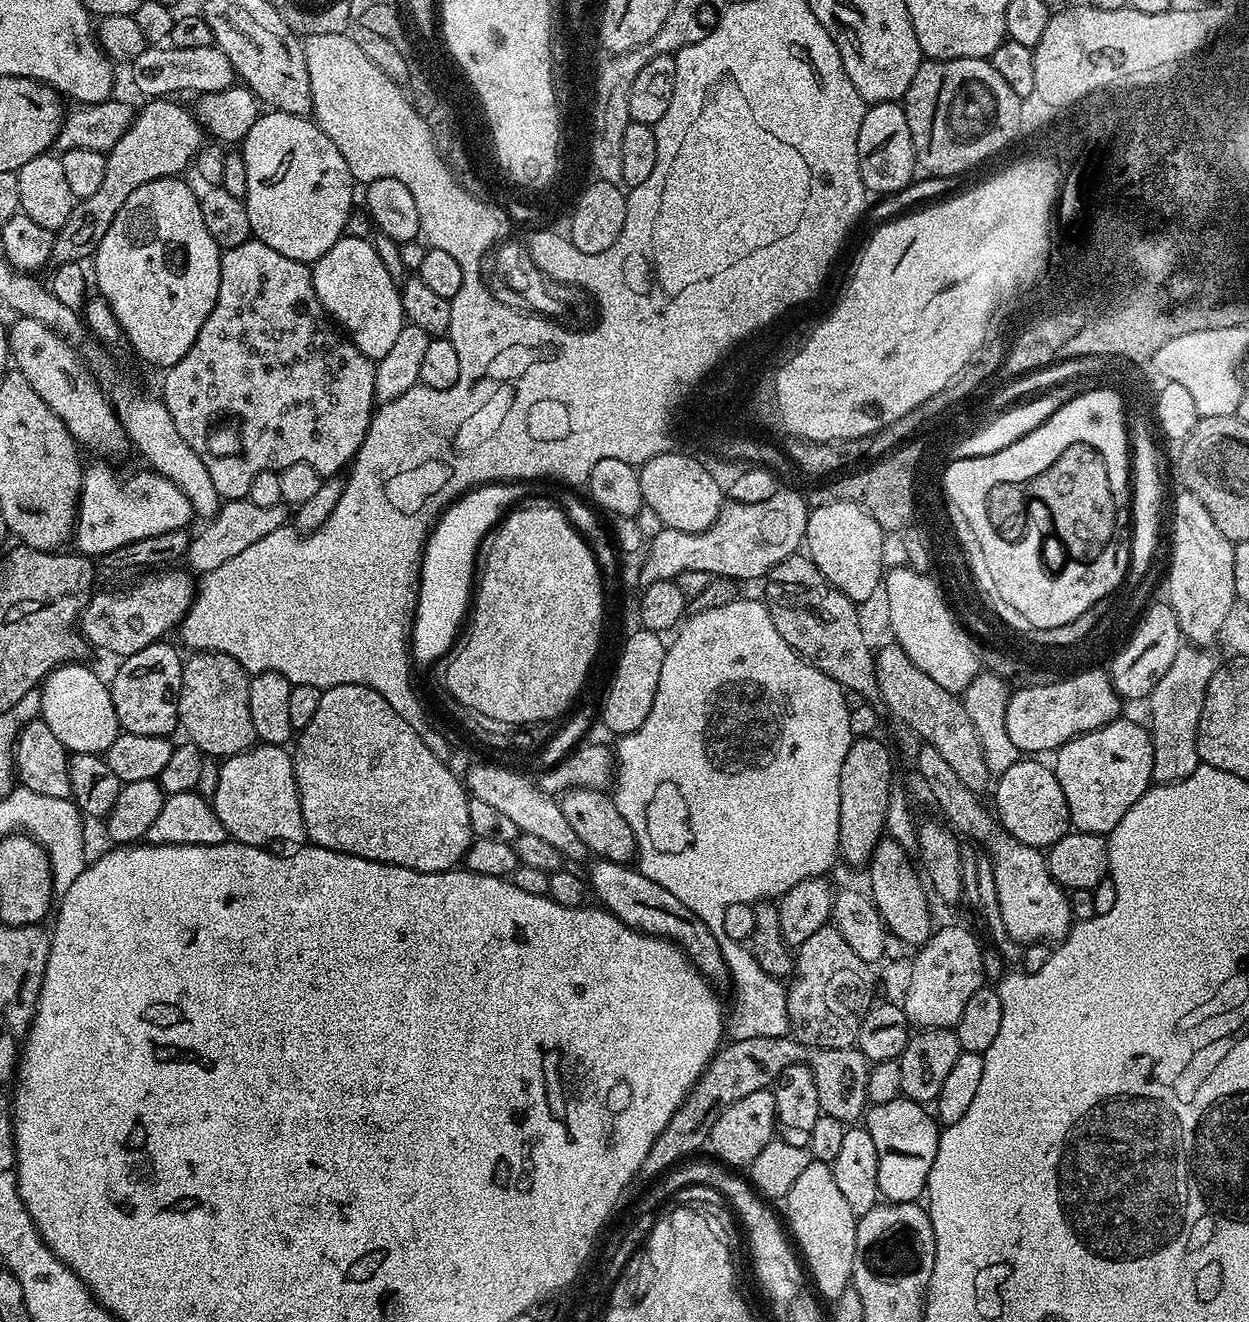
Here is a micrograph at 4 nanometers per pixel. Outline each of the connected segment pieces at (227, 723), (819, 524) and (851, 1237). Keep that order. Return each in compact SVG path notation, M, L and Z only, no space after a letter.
M198 652L193 653L190 658L184 663L182 686L179 688L178 710L181 731L184 730L187 734L185 737L199 746L201 752L209 757L227 758L248 751L257 743L250 715L249 673L236 659L221 652Z
M826 504L809 511L807 555L815 560L821 574L835 588L847 592L851 600L862 601L882 586L881 539L878 522L857 504Z
M813 1159L802 1170L794 1186L786 1197L788 1204L787 1227L794 1237L795 1247L806 1265L807 1275L815 1291L823 1299L831 1302L837 1300L852 1283L852 1267L854 1266L854 1250L856 1249L857 1216L850 1210L846 1198L838 1191L834 1183L831 1163Z

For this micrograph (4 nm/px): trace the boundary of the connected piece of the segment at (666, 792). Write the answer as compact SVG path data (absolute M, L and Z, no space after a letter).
M737 598L732 604L689 615L679 625L675 636L676 641L667 645L662 674L658 674L654 706L650 706L646 722L642 722L638 730L615 741L614 799L618 814L626 818L626 826L630 826L636 839L639 872L658 882L658 886L670 890L670 894L674 894L674 898L678 898L682 906L694 910L694 914L698 914L698 918L706 922L711 931L726 926L724 911L727 908L732 908L735 904L752 906L769 898L779 898L810 876L828 874L832 863L838 860L839 775L847 750L854 739L848 717L850 704L844 701L845 693L838 682L808 663L788 645L782 634L778 634L767 603L759 604L756 600Z

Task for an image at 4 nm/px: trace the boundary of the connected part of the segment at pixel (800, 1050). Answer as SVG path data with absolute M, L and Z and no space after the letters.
M784 1035L780 1037L756 1037L747 1040L729 1041L725 1043L719 1052L713 1056L711 1062L705 1068L700 1076L698 1083L691 1089L687 1098L681 1106L670 1118L670 1122L666 1124L666 1128L662 1130L662 1134L654 1140L653 1146L650 1148L646 1159L640 1165L635 1181L637 1183L647 1183L660 1175L663 1175L668 1169L671 1169L676 1163L694 1151L701 1145L707 1143L708 1135L712 1130L713 1122L734 1102L744 1098L748 1094L752 1094L755 1090L767 1088L769 1089L780 1076L782 1070L787 1066L805 1064L814 1074L815 1084L818 1088L818 1102L821 1113L828 1119L840 1120L845 1124L853 1123L859 1115L863 1115L867 1107L868 1095L866 1094L866 1082L868 1081L868 1070L870 1062L865 1055L855 1047L851 1048L834 1048L834 1047L812 1047L806 1046L796 1037Z

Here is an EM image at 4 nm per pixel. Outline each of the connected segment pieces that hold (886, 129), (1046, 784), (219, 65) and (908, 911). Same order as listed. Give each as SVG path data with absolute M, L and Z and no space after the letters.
M891 100L871 105L862 118L862 130L858 130L858 170L862 174L862 182L869 193L888 192L895 194L903 191L913 183L912 175L918 172L914 138L910 138L910 122L906 122L903 103Z
M1019 758L1013 762L1005 772L999 773L997 782L994 784L994 792L996 788L996 808L994 804L994 812L1000 821L1000 825L1008 831L1018 842L1022 842L1031 848L1039 848L1047 850L1053 844L1057 844L1063 836L1068 835L1072 828L1072 819L1070 818L1070 810L1066 806L1066 794L1062 794L1062 786L1058 786L1058 778L1055 771L1051 767L1048 768L1043 764L1040 758Z
M149 46L140 55L139 67L144 67L144 77L140 80L140 88L148 98L168 98L180 94L187 86L192 94L221 92L233 87L237 79L230 59L215 46L197 46L194 50L173 48L171 46Z
M891 838L882 839L868 863L871 890L869 893L891 935L898 936L916 948L929 939L934 930L934 923L932 924L930 918L929 893L909 856L909 851L901 847L897 841Z

